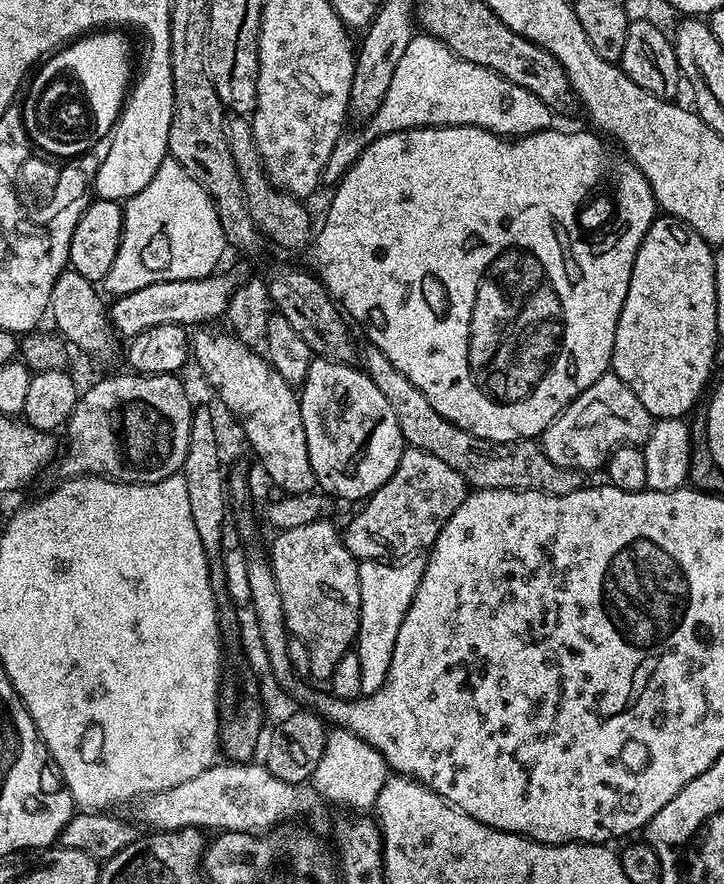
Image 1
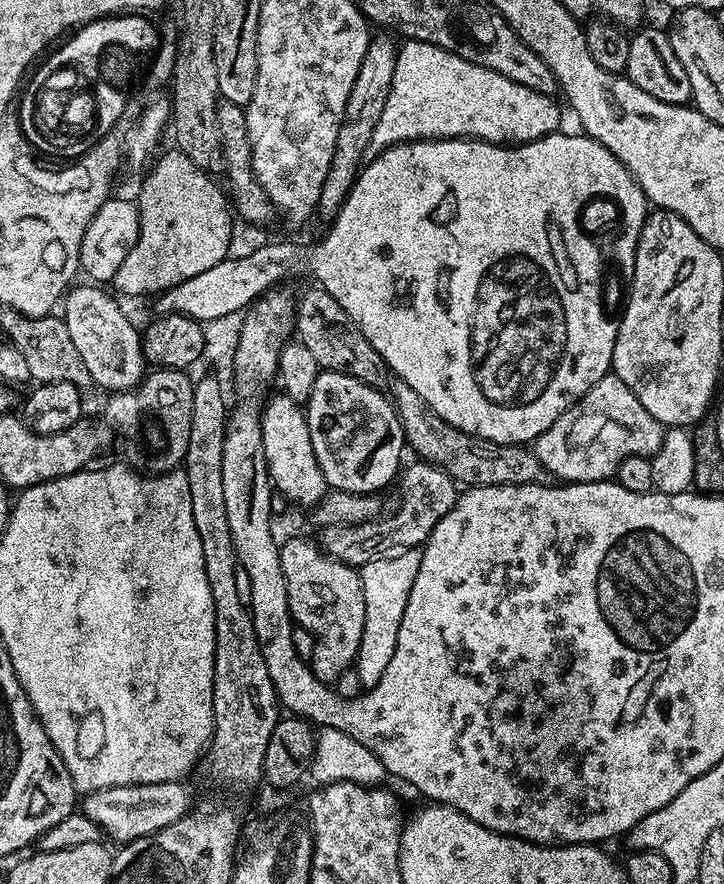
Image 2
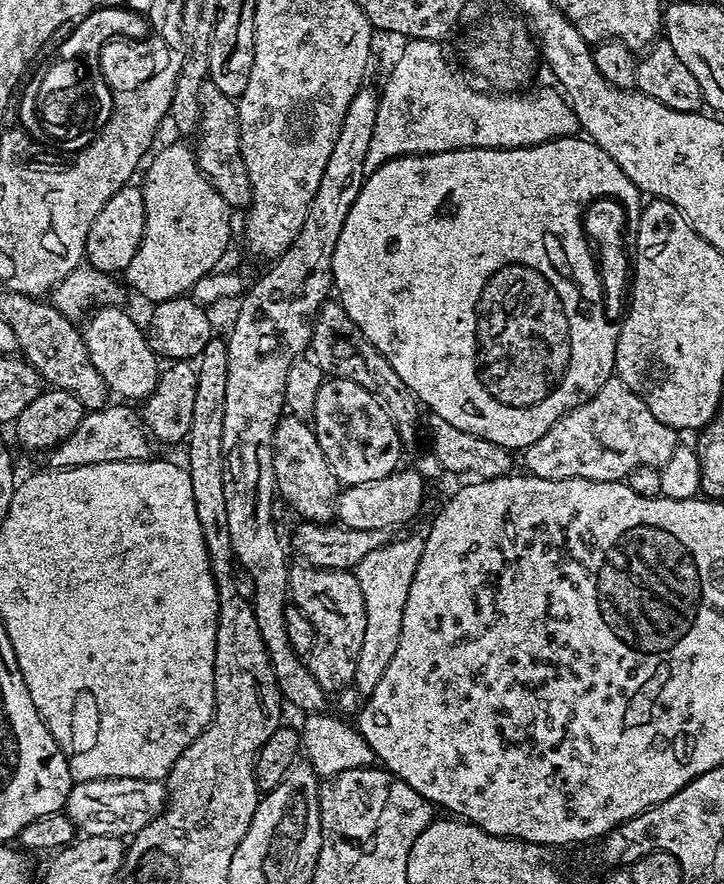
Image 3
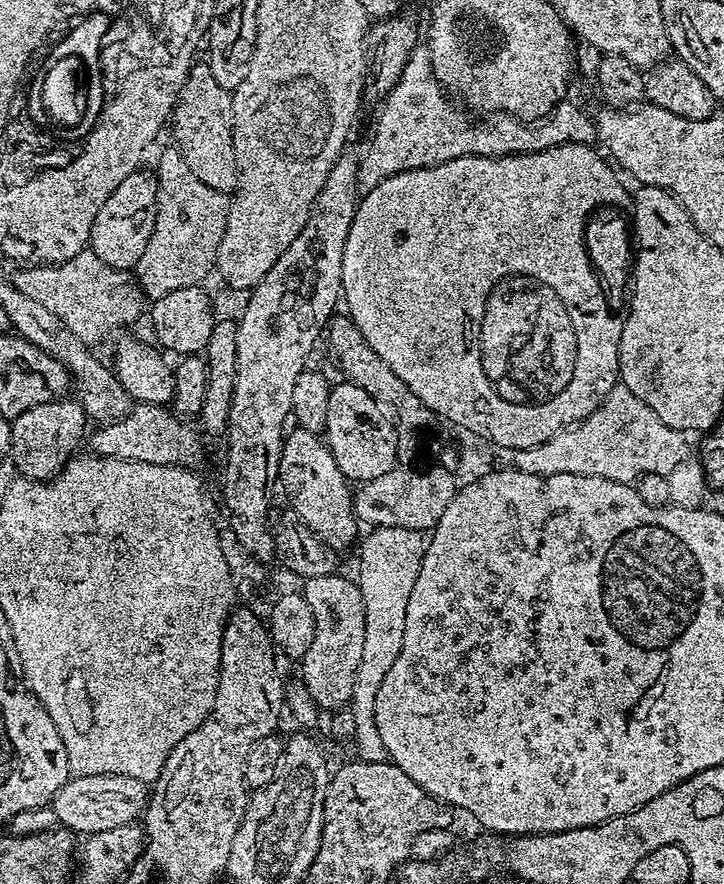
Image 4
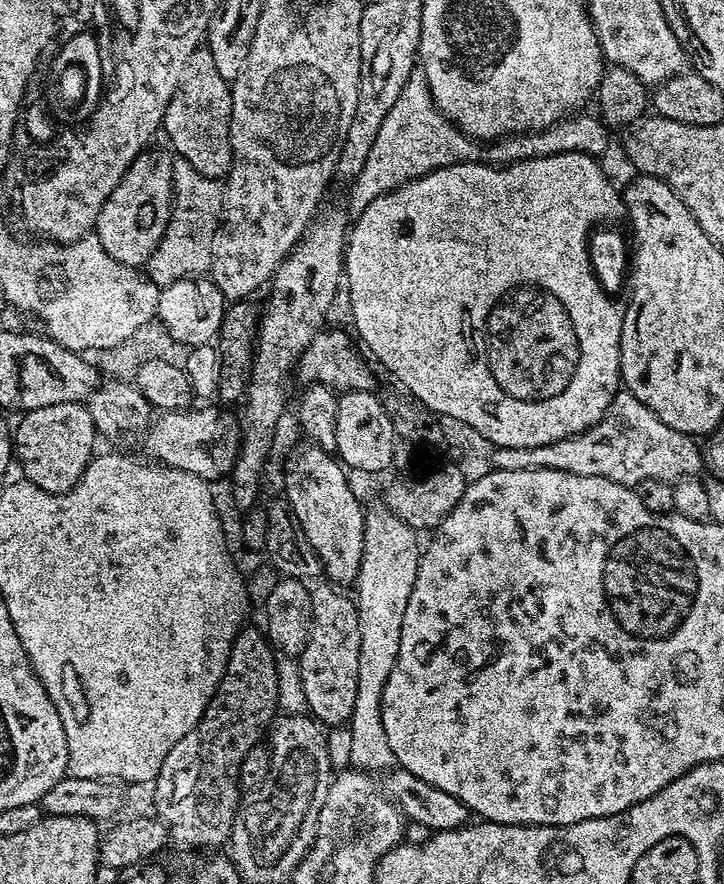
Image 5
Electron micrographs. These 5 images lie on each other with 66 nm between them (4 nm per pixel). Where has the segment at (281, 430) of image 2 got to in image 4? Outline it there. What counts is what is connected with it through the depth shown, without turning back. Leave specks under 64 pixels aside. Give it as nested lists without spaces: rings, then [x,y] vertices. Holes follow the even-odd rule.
[[[299,426],[293,427],[284,437],[284,449],[280,455],[280,475],[278,488],[284,491],[288,499],[287,507],[298,514],[311,532],[329,548],[343,550],[357,543],[356,528],[358,521],[356,511],[352,508],[353,489],[338,470],[334,454],[330,454],[327,443],[317,433]]]

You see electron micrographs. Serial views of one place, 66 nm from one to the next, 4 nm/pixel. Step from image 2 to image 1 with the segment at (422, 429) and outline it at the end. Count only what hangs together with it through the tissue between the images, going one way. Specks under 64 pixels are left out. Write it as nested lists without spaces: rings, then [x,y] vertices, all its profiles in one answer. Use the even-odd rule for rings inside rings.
[[[371,346],[365,349],[362,352],[363,371],[367,372],[374,386],[382,390],[382,398],[390,402],[390,410],[394,410],[394,418],[398,418],[398,430],[402,430],[405,445],[434,454],[434,458],[442,458],[442,462],[458,470],[458,474],[462,474],[473,489],[497,488],[520,492],[525,488],[545,492],[548,496],[561,496],[582,487],[581,473],[554,466],[535,439],[490,442],[454,426],[442,418],[442,414],[438,414],[430,402],[426,402],[426,394],[422,394],[422,390],[418,390],[418,386],[414,386],[414,382],[410,382],[410,378],[406,378],[406,374],[402,374],[402,370],[398,370],[398,366],[386,358],[386,354]]]

